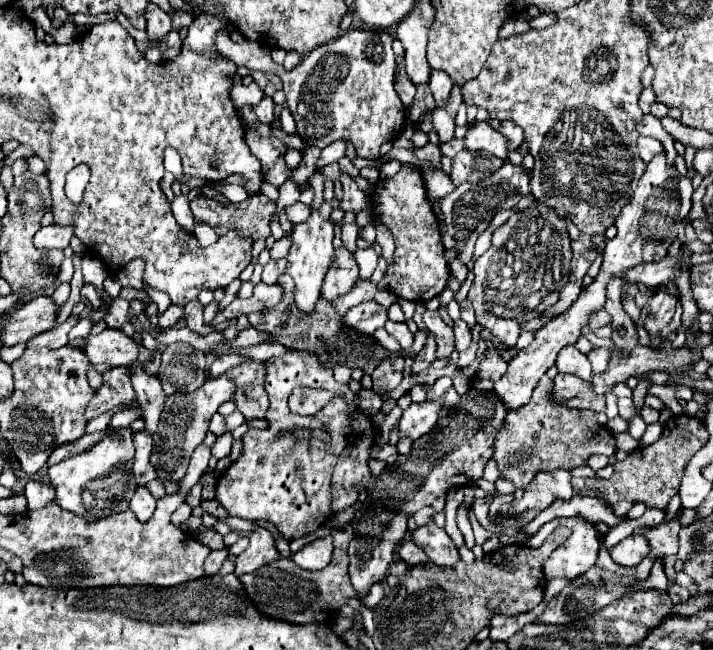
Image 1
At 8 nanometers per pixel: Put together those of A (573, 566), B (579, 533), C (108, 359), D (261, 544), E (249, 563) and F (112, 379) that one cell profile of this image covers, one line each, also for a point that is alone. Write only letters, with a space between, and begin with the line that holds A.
A B
C
D E
F

